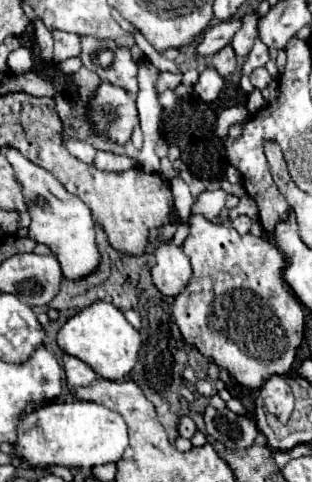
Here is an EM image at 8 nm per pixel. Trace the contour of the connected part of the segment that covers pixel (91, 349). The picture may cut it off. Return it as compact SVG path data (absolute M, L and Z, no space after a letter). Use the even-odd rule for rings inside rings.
M96 301L66 321L58 333L58 345L64 353L90 365L100 377L122 381L136 365L142 341L140 333L124 319L124 313L118 307L106 301Z

